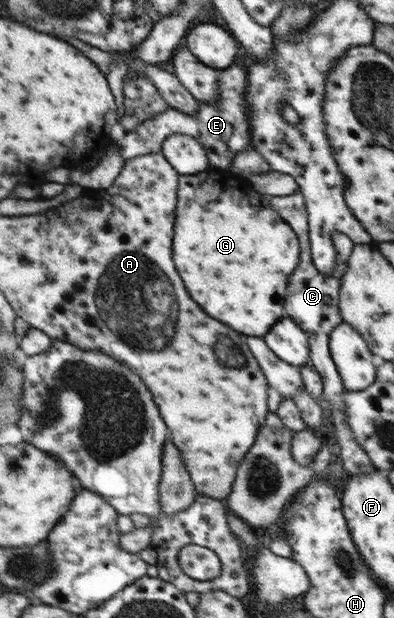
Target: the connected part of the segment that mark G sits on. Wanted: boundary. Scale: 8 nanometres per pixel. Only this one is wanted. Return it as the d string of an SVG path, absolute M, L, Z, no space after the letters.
M208 167L204 172L195 175L182 175L182 200L178 200L178 232L174 232L174 260L178 260L178 272L182 272L182 280L186 280L186 288L194 292L194 300L210 312L216 320L230 324L236 332L246 337L263 337L287 314L284 308L288 279L300 262L299 240L293 227L272 207L269 196L260 194L251 184L250 179L235 180L228 169Z

